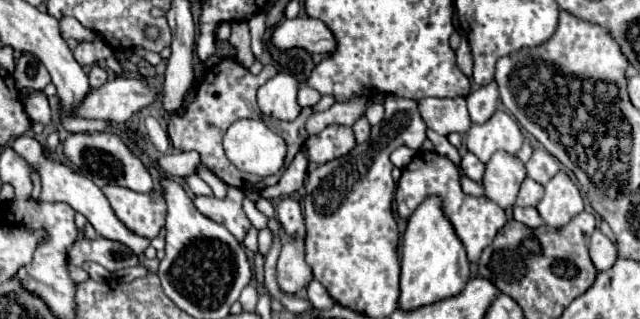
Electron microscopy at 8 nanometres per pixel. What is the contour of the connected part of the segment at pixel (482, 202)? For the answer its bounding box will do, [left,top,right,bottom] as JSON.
[395,151,507,263]

